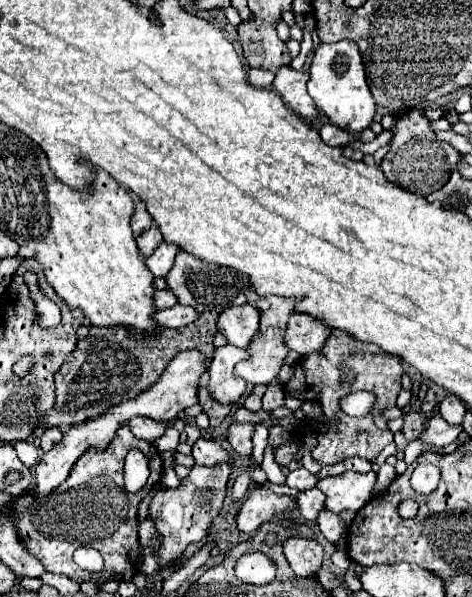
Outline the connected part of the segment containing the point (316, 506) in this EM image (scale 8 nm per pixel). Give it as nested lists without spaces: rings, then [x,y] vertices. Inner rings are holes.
[[[306,489],[306,491],[300,491],[296,495],[296,501],[298,501],[298,509],[300,509],[300,515],[304,521],[316,521],[318,513],[322,511],[324,507],[324,493],[320,493],[320,489]]]

